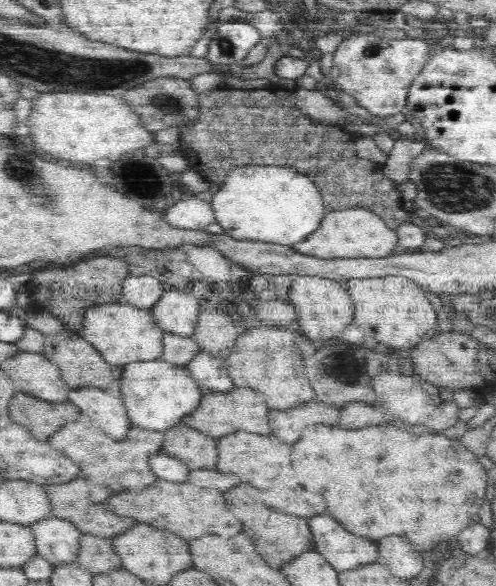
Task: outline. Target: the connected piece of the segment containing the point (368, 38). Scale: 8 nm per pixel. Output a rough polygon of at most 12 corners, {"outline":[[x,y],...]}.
{"outline":[[352,34],[336,85],[372,115],[406,107],[433,40]]}

